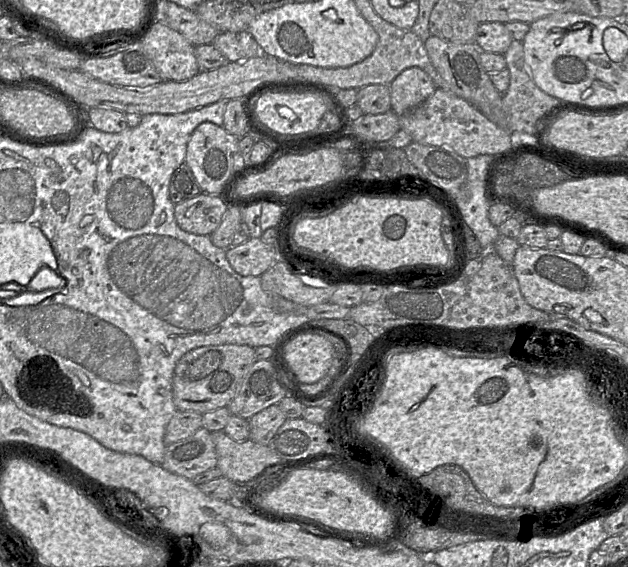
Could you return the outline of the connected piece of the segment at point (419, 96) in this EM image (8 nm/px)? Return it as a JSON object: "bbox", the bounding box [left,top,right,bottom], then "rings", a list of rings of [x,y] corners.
{"bbox":[389,67,436,115],"rings":[[[419,67],[403,70],[389,85],[391,110],[403,115],[420,105],[436,90],[428,74]]]}

